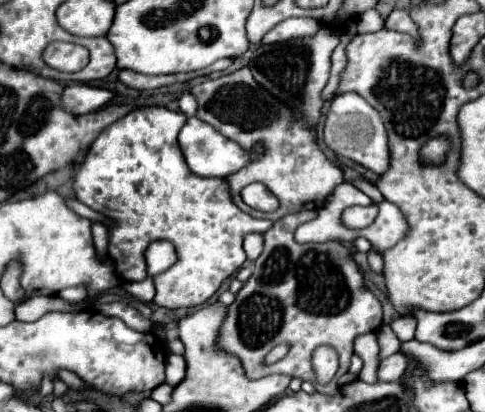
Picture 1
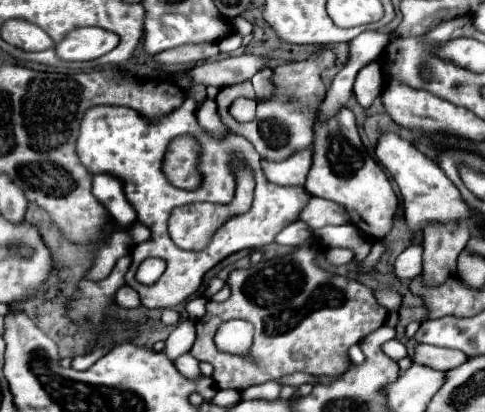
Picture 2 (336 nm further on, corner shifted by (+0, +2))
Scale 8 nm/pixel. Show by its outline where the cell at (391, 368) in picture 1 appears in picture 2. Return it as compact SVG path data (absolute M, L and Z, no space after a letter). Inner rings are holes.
M417 345L411 359L413 359L413 363L425 363L427 367L437 369L437 371L449 371L449 369L455 369L461 363L465 363L467 355L463 355L461 351L455 351L455 349Z

